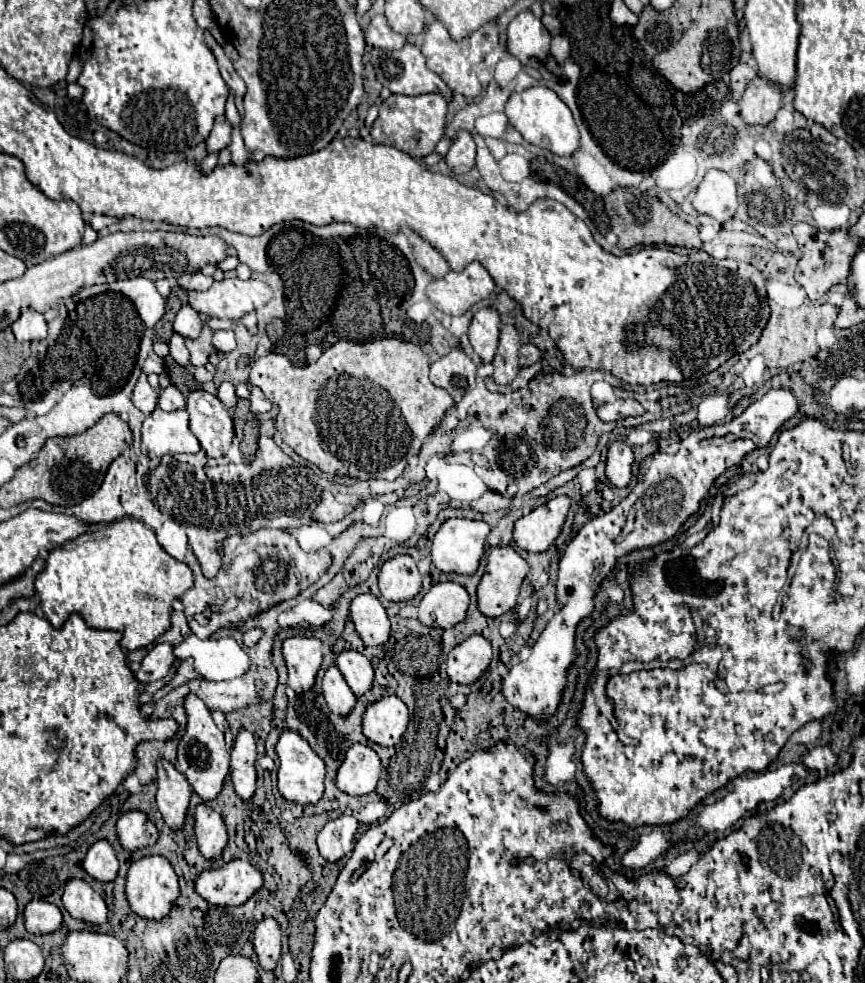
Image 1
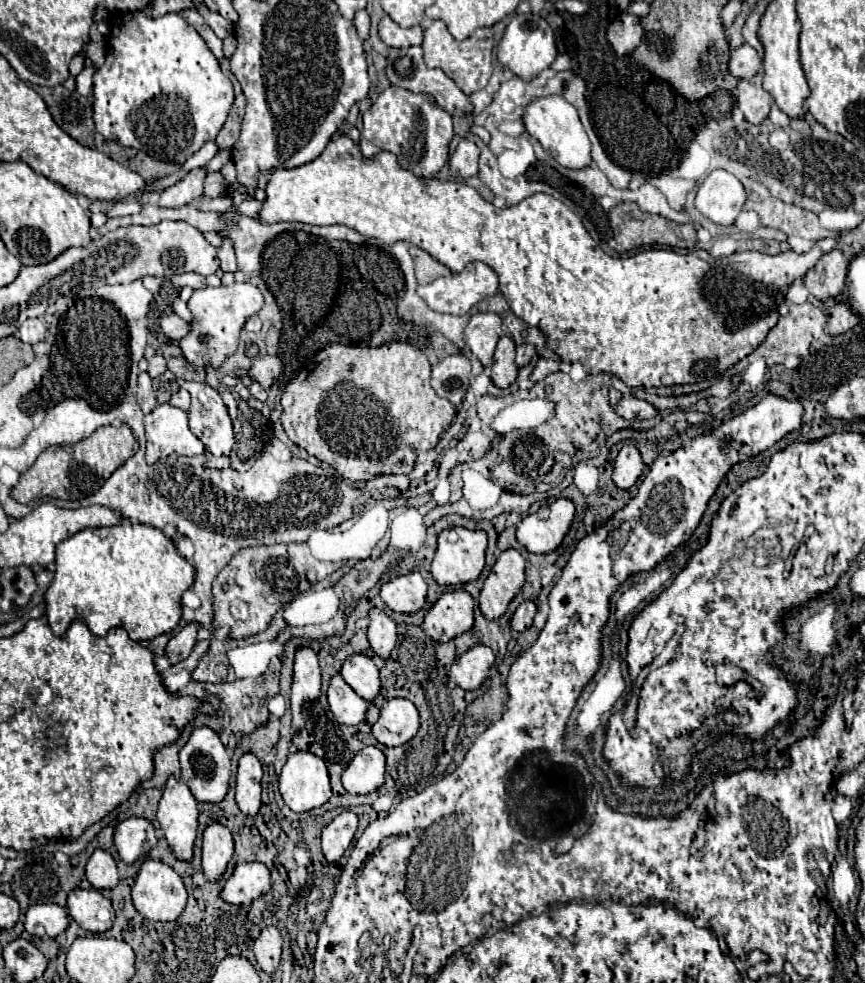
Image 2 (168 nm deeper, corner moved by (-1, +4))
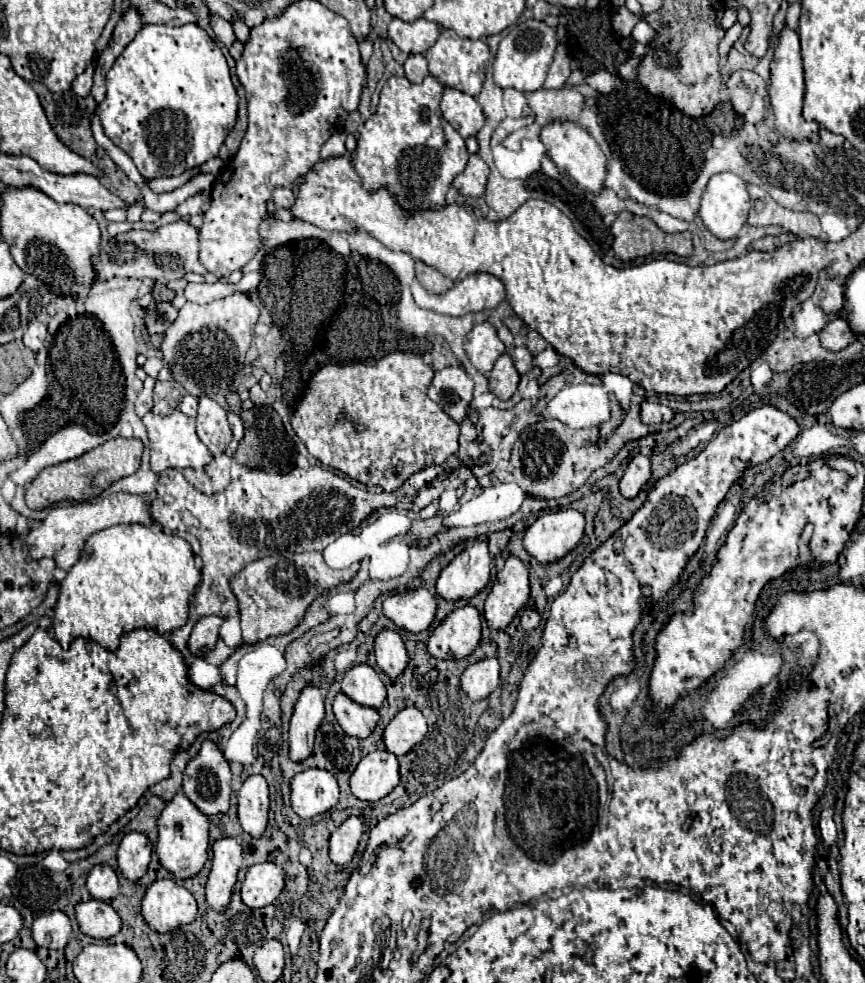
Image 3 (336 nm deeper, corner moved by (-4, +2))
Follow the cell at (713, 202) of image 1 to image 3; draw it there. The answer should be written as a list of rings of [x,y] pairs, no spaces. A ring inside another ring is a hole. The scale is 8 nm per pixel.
[[[720,172],[714,174],[702,194],[700,218],[704,226],[720,240],[736,238],[738,230],[748,218],[748,210],[752,208],[746,182],[732,174]]]

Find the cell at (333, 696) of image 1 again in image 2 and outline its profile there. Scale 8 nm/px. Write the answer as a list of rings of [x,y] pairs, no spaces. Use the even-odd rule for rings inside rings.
[[[339,674],[331,678],[327,698],[329,698],[331,712],[341,724],[355,726],[365,720],[367,702],[361,696],[357,696],[355,690]]]

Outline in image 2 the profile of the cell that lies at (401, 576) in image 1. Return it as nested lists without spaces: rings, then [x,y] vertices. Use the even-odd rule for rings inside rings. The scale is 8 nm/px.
[[[419,572],[397,576],[381,586],[381,600],[393,612],[415,614],[425,606],[427,582]]]

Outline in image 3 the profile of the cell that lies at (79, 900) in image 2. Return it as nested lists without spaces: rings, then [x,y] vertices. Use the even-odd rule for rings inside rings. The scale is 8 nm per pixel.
[[[96,898],[76,904],[76,920],[80,924],[80,930],[96,940],[106,940],[116,936],[122,926],[116,910],[108,902]]]

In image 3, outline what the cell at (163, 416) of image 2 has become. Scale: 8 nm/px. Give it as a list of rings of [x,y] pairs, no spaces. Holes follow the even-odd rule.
[[[174,410],[168,416],[158,416],[154,412],[148,412],[142,418],[144,426],[148,428],[148,440],[150,440],[150,466],[154,472],[162,472],[166,468],[204,468],[210,460],[212,454],[206,448],[206,444],[196,436],[194,420],[190,416],[184,416],[180,410]]]

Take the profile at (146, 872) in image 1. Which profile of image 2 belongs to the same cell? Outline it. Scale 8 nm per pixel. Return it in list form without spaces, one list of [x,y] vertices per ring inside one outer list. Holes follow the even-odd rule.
[[[155,860],[143,862],[143,866],[135,878],[131,896],[133,896],[133,904],[135,904],[137,912],[151,922],[175,922],[183,914],[185,904],[187,904],[187,890],[183,886],[181,876],[171,866],[167,866],[163,862],[155,862]]]

